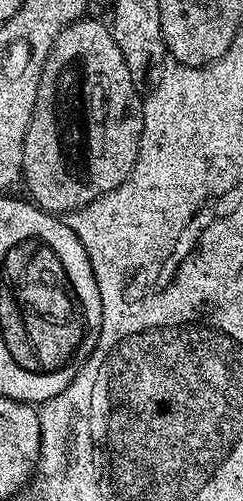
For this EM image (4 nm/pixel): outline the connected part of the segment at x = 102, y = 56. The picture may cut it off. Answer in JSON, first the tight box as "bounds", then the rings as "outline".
{"bounds":[22,18,144,214],"outline":[[[81,18],[75,20],[74,23],[70,26],[66,26],[62,30],[62,34],[58,34],[58,38],[54,42],[54,46],[46,58],[44,69],[40,75],[38,98],[34,102],[34,110],[30,118],[30,126],[26,130],[24,149],[22,150],[22,166],[24,167],[22,173],[23,187],[28,187],[29,194],[27,193],[27,195],[30,197],[31,203],[35,204],[37,208],[41,208],[42,211],[53,214],[76,212],[82,206],[94,202],[102,194],[106,194],[110,190],[122,186],[122,182],[126,182],[126,178],[130,174],[130,170],[138,158],[138,150],[142,142],[144,102],[142,99],[142,92],[136,89],[136,84],[138,84],[137,77],[130,74],[130,66],[126,66],[126,58],[122,58],[122,50],[118,46],[118,42],[114,42],[111,27],[109,27],[105,21],[103,24],[100,20],[88,19],[89,18]]]}

